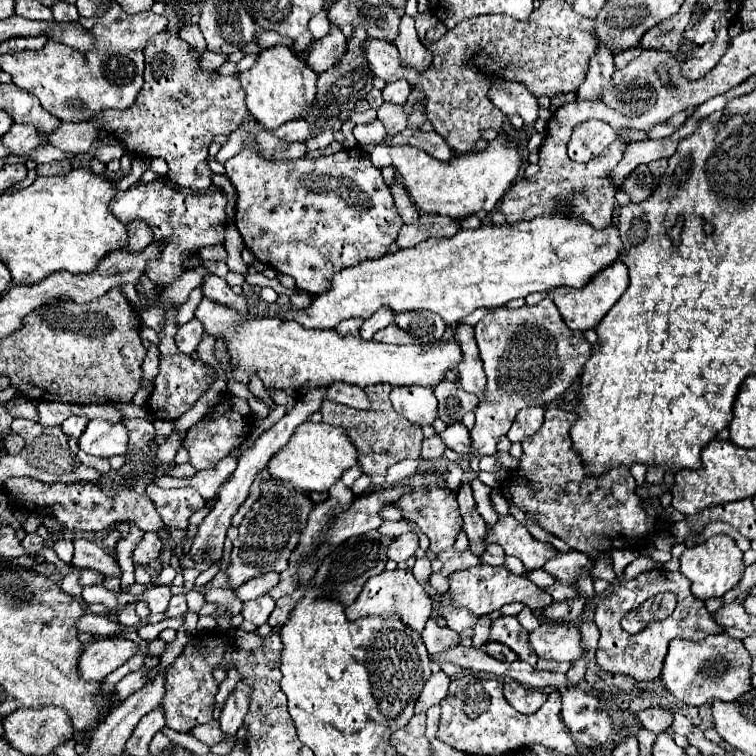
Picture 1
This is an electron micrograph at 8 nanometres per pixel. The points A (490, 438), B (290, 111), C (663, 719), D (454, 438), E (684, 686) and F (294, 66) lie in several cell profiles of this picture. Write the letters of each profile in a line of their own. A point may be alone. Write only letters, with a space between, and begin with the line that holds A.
A
B F
C
D
E

